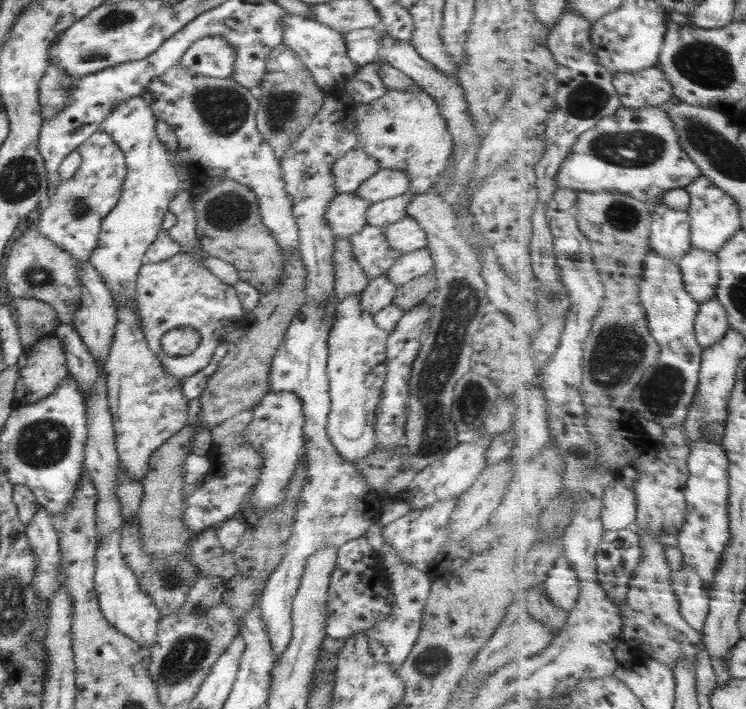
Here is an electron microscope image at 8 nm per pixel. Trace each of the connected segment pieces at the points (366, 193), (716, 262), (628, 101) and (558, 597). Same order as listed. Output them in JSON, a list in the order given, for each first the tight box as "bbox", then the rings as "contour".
[{"bbox":[356,169,410,203],"contour":[[[380,169],[368,180],[365,180],[356,195],[370,203],[378,203],[388,198],[395,198],[407,194],[410,188],[409,178],[405,172],[394,169]]]},{"bbox":[681,248,722,304],"contour":[[[693,248],[681,262],[686,288],[701,304],[713,300],[722,280],[721,258],[716,252]]]},{"bbox":[615,65,675,108],"contour":[[[659,65],[640,73],[620,73],[615,86],[626,108],[663,108],[675,98],[674,83]]]},{"bbox":[544,557,582,612],"contour":[[[562,557],[552,567],[550,579],[544,583],[544,589],[554,605],[571,612],[582,596],[581,583],[580,575],[574,569],[574,563]]]}]

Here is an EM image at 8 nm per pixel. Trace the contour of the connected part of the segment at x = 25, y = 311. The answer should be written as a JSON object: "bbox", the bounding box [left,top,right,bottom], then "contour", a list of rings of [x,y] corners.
{"bbox":[11,297,61,347],"contour":[[[11,297],[11,303],[18,314],[16,324],[23,347],[32,346],[48,335],[55,335],[61,320],[48,303],[35,298],[16,297]]]}

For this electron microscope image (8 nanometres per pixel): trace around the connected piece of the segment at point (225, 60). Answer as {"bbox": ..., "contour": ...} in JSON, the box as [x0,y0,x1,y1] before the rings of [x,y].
{"bbox":[178,36,236,78],"contour":[[[206,36],[191,44],[178,66],[202,76],[232,78],[236,66],[236,49],[221,36]]]}

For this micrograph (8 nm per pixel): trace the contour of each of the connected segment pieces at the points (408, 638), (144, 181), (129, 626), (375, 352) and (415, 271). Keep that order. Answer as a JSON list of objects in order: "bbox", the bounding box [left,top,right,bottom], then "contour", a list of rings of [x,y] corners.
[{"bbox":[365,542,431,672],"contour":[[[386,542],[380,549],[379,560],[381,566],[390,576],[391,589],[392,593],[394,593],[394,602],[392,602],[394,608],[392,608],[390,618],[371,626],[365,632],[365,635],[373,657],[378,662],[381,662],[380,664],[388,664],[394,672],[398,672],[420,634],[424,606],[431,592],[431,582],[426,572],[402,563],[400,554],[396,553]]]},{"bbox":[89,97,191,312],"contour":[[[140,97],[122,101],[99,127],[125,154],[127,173],[118,205],[102,219],[98,244],[89,261],[106,283],[115,304],[127,304],[137,312],[136,281],[139,268],[145,262],[146,251],[160,232],[164,215],[169,211],[174,195],[191,186],[191,173],[184,165],[177,165],[170,151],[156,136],[156,122],[152,109]]]},{"bbox":[94,528,161,649],"contour":[[[122,528],[99,539],[95,554],[94,576],[99,608],[102,615],[106,617],[106,621],[115,626],[118,632],[124,633],[140,646],[149,649],[151,644],[156,642],[161,615],[152,599],[141,589],[134,571],[126,565],[122,551],[120,551],[120,544],[122,544]]]},{"bbox":[326,294,389,466],"contour":[[[355,294],[338,302],[328,338],[326,367],[331,400],[327,435],[338,454],[354,466],[377,445],[375,410],[387,377],[386,344],[389,336],[388,332],[376,326],[374,314],[360,308],[360,299],[361,294]]]},{"bbox":[387,247,434,286],"contour":[[[427,247],[401,254],[387,270],[387,279],[396,286],[409,283],[414,277],[428,274],[433,269],[434,261]]]}]

